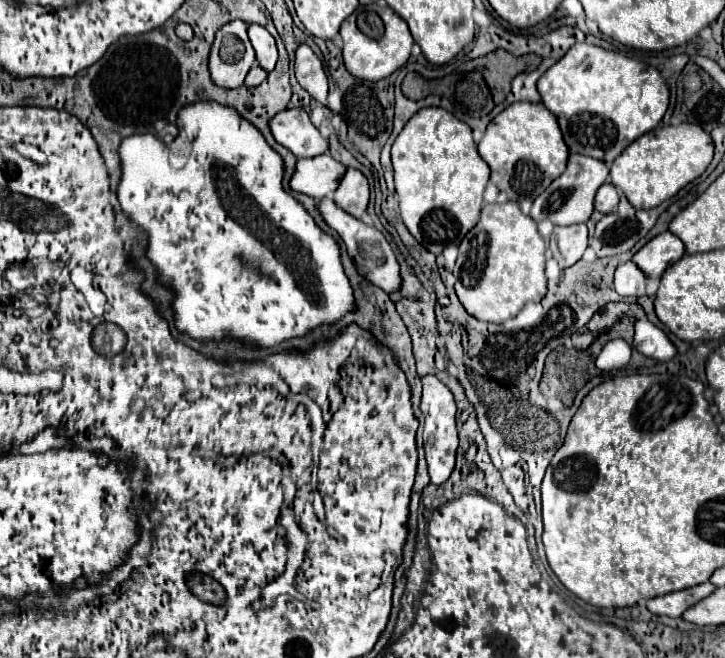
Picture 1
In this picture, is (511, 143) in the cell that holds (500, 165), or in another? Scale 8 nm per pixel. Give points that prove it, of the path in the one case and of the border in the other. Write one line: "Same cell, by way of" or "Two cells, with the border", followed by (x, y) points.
Same cell, by way of (500, 151)

